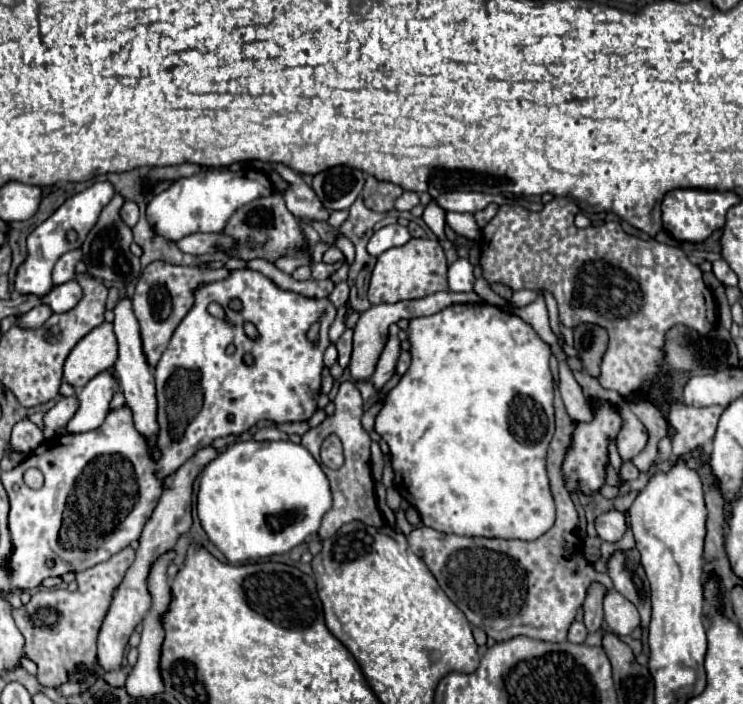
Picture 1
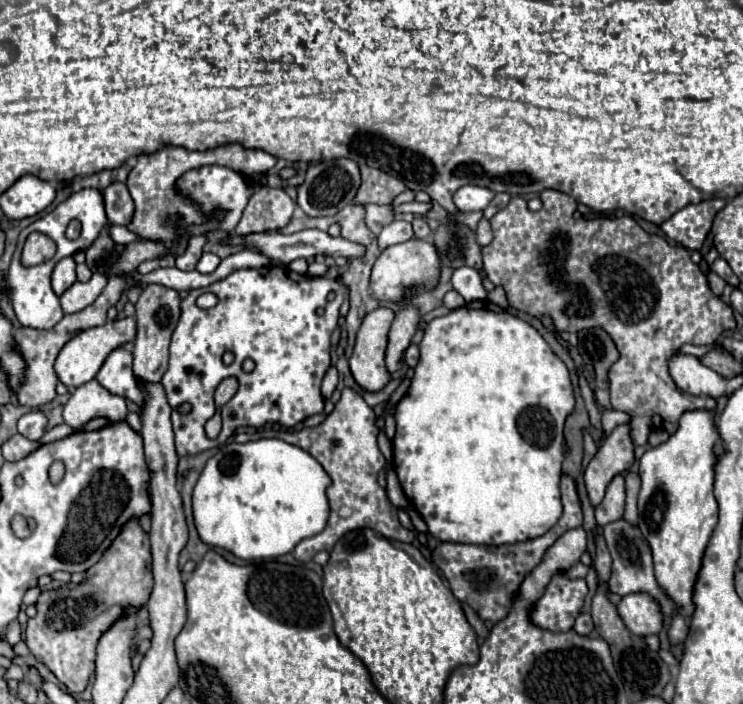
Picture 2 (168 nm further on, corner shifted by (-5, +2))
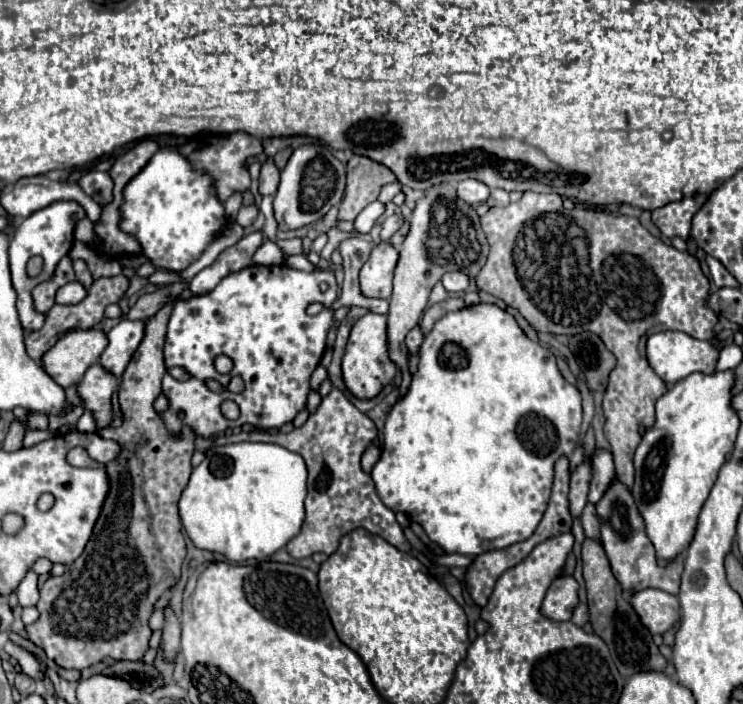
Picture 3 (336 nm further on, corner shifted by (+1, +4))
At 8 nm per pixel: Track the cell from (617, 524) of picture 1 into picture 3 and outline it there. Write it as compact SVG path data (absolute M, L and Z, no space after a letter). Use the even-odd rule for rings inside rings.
M597 447L591 455L591 481L589 481L589 501L591 503L597 503L603 497L613 477L615 477L615 465L613 465L611 451Z

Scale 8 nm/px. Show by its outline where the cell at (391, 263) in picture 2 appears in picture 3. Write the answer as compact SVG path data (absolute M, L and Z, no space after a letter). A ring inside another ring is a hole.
M379 243L373 247L371 257L361 269L361 293L365 297L379 297L389 299L391 295L391 281L393 269L397 265L399 253L389 243Z

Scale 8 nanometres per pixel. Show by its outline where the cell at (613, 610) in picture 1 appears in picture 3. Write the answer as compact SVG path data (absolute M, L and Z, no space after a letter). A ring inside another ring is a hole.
M643 589L631 599L637 615L651 633L665 633L681 619L679 599L661 589Z

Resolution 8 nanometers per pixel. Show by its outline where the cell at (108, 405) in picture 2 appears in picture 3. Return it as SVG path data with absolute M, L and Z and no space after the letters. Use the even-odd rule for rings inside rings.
M95 363L87 369L83 381L79 383L79 395L85 401L85 407L93 413L95 423L99 429L107 427L113 415L111 397L115 387L119 385L119 379L109 373L101 363Z

